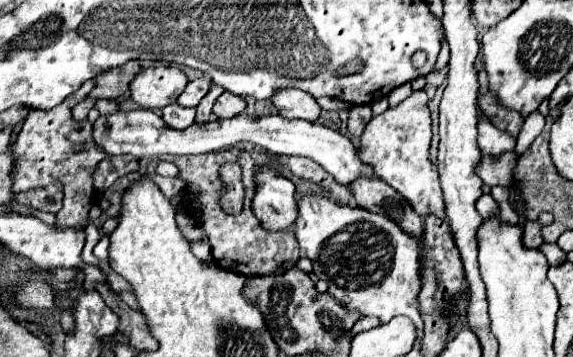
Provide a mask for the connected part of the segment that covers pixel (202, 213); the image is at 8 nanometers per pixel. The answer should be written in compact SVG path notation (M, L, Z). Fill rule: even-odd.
M231 148L192 156L164 155L161 160L175 163L179 167L179 177L183 177L187 181L189 211L195 213L197 223L205 229L205 235L211 243L211 255L221 269L233 271L233 273L239 273L239 275L245 275L245 277L277 275L279 265L285 265L285 269L291 269L295 265L295 261L301 257L293 229L269 233L259 225L257 217L253 215L249 203L251 203L253 193L257 189L257 185L253 183L255 181L255 163L253 163L253 159L247 151ZM230 161L241 163L241 167L243 167L245 205L243 205L241 215L227 215L219 205L220 195L223 192L223 183L219 179L219 167Z

